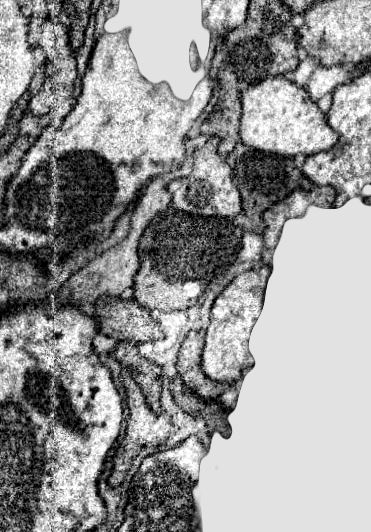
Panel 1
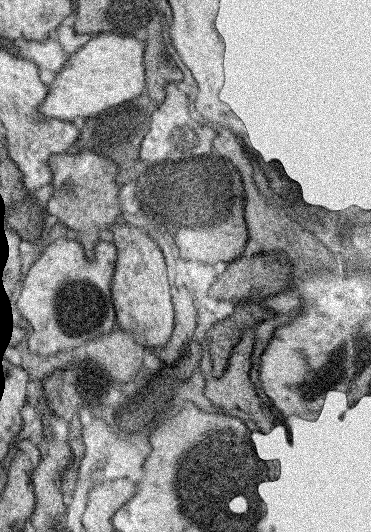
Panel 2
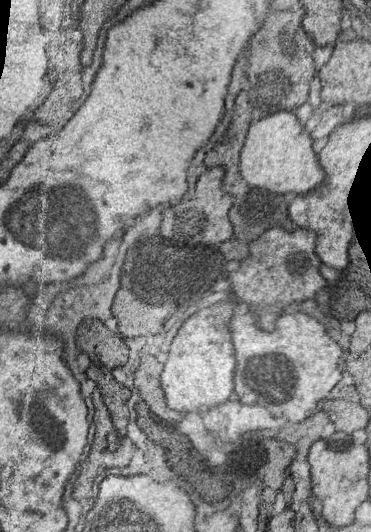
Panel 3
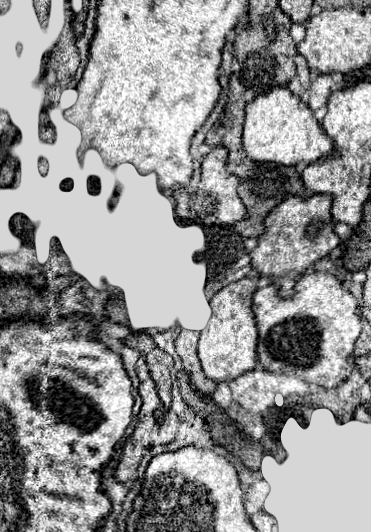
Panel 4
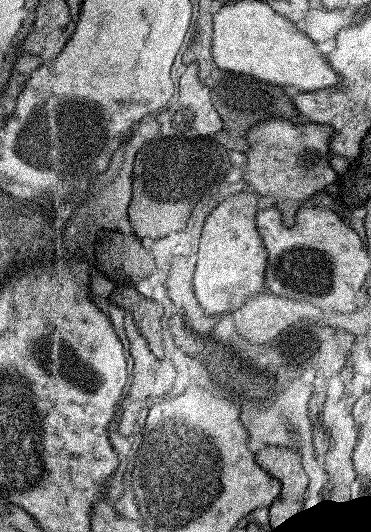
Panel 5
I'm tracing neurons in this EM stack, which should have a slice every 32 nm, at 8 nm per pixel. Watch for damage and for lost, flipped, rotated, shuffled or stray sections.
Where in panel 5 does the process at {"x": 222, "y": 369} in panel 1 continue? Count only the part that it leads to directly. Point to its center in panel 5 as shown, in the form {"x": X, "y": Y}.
{"x": 230, "y": 245}

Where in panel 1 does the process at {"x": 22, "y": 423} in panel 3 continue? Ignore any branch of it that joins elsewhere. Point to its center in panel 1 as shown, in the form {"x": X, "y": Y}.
{"x": 43, "y": 410}

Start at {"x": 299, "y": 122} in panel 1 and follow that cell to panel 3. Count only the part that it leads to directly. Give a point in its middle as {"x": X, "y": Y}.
{"x": 275, "y": 154}

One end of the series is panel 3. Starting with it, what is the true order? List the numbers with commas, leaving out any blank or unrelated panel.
3, 4, 5, 2, 1

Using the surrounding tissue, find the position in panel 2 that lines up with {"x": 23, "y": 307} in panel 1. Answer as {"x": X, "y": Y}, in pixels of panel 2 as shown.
{"x": 370, "y": 267}

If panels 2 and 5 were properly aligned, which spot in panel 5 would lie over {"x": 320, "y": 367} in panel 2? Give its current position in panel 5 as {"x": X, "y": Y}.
{"x": 81, "y": 361}

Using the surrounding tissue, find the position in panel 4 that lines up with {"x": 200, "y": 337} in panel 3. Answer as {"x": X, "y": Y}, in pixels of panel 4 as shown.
{"x": 227, "y": 313}

